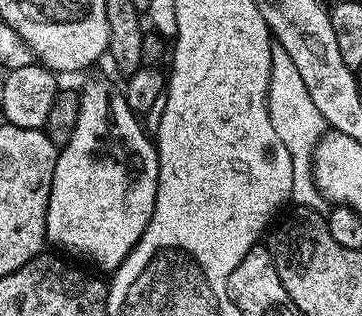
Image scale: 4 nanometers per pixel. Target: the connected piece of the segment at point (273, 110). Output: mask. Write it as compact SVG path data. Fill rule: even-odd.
M273 45L272 67L270 68L270 84L268 85L268 111L270 124L274 124L274 132L286 144L286 152L290 152L290 164L294 164L294 188L291 201L305 210L323 211L326 200L320 194L316 182L312 179L312 153L316 150L320 137L326 132L326 123L322 112L310 100L310 92L306 92L306 83L298 76L298 68L294 68L294 60L286 56L286 48Z

